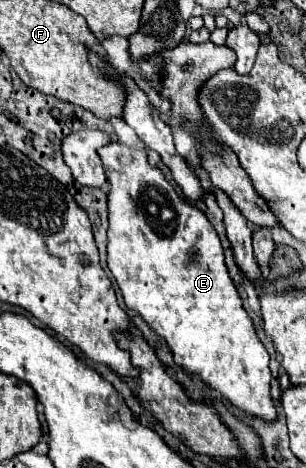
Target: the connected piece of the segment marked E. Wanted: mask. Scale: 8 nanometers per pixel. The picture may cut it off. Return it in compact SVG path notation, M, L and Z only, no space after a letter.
M112 142L98 150L110 184L108 192L108 268L116 278L124 302L138 312L146 324L166 340L174 362L188 374L198 376L212 390L220 392L234 408L252 414L266 424L276 420L276 406L270 398L268 352L258 340L252 318L242 308L242 298L224 264L224 250L214 226L204 212L176 194L158 168L152 168L144 150Z

